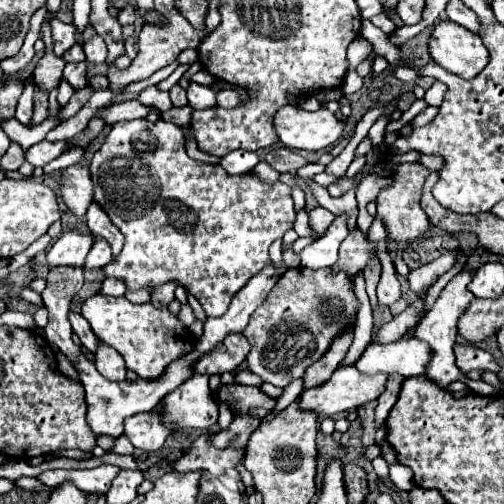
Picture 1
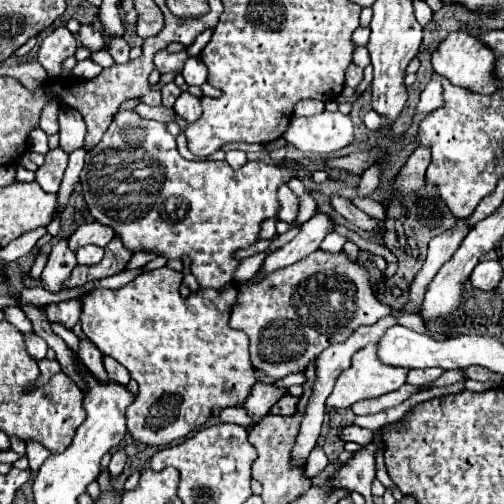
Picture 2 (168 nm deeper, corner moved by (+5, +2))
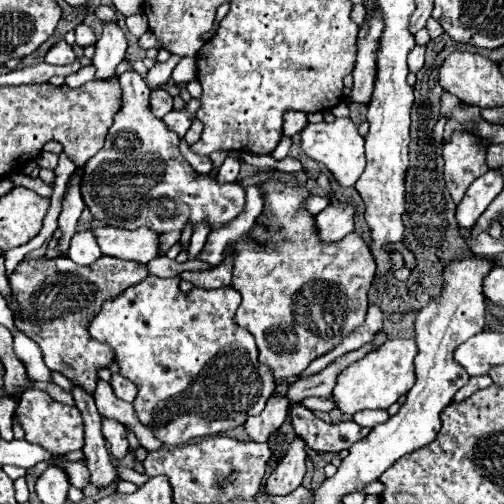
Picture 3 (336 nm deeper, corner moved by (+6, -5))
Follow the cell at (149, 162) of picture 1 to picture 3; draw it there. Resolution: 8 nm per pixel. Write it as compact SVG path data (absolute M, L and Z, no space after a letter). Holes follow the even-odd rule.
M126 70L120 76L120 86L124 92L122 110L114 116L114 124L108 130L104 148L86 162L82 172L80 192L92 216L112 228L136 230L146 226L156 234L164 234L170 230L182 232L186 224L192 228L206 224L210 230L218 230L240 216L246 206L246 188L240 182L222 184L216 176L196 174L196 170L192 170L192 166L182 158L178 150L180 138L170 132L160 118L152 116L148 108L150 88L144 84L144 78L136 70Z

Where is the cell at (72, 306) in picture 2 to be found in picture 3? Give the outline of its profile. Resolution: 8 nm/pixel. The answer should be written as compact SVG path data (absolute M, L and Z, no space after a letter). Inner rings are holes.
M70 258L20 262L10 274L12 292L22 306L20 316L16 316L16 326L40 344L44 362L50 370L56 370L66 378L68 372L72 372L84 388L94 392L98 368L108 366L114 360L114 354L108 344L100 344L88 336L88 324L104 300L118 296L124 288L144 280L144 276L148 276L146 266L134 260L96 260L92 266L78 266Z

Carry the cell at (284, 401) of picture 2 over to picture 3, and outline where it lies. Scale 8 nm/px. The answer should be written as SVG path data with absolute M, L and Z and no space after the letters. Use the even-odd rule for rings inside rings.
M290 404L290 422L294 426L294 432L304 438L312 450L322 452L340 452L344 448L350 448L354 442L366 438L370 432L356 422L326 424L302 404Z

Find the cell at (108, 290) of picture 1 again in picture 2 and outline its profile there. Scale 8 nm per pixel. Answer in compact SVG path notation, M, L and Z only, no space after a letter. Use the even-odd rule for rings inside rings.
M135 253L133 259L129 261L127 269L137 269L137 267L145 267L157 253Z

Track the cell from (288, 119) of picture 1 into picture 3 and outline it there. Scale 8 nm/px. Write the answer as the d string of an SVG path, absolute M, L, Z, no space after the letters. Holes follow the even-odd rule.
M336 118L332 124L308 124L300 132L300 138L300 146L306 156L324 164L342 186L354 186L354 182L360 178L360 172L364 170L364 138L360 136L356 124L350 118Z

